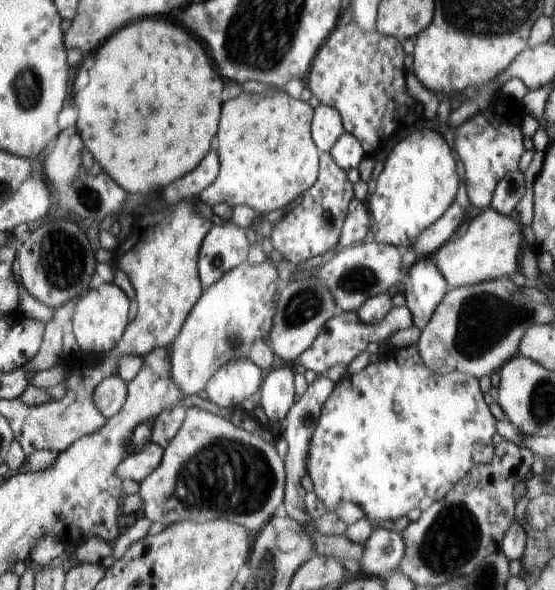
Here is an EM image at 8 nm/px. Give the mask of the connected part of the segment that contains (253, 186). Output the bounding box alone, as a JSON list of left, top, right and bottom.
[198,87,319,218]

